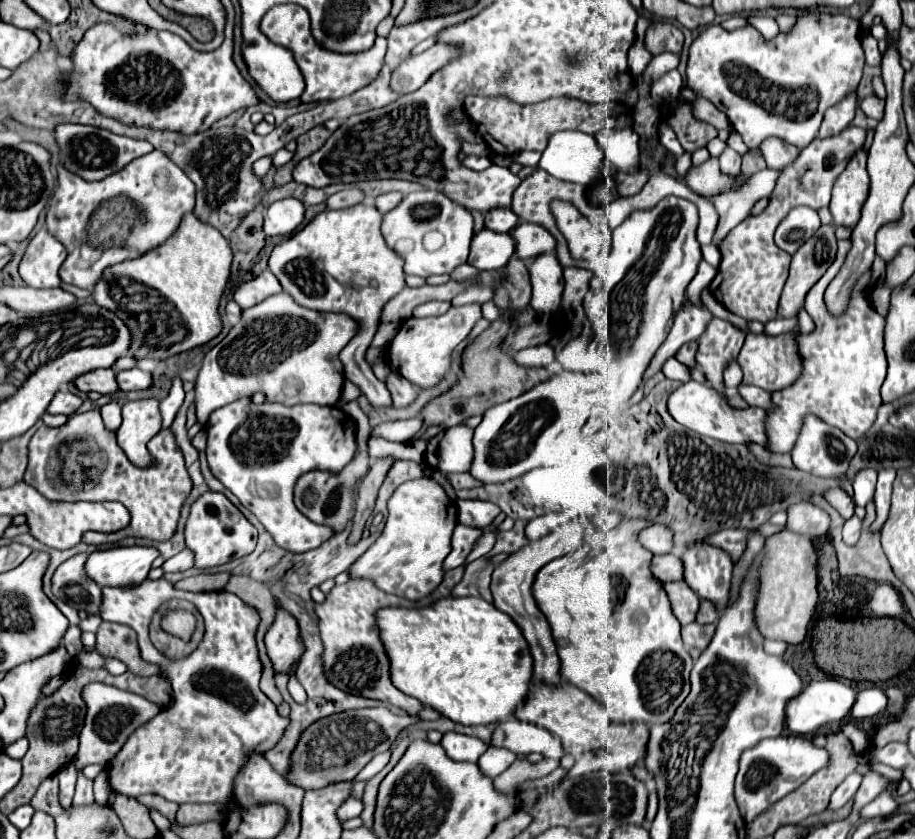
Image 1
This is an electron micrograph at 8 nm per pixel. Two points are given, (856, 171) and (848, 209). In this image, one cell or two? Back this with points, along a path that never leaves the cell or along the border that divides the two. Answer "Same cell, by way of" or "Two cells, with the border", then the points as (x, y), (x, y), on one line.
Same cell, by way of (855, 191)

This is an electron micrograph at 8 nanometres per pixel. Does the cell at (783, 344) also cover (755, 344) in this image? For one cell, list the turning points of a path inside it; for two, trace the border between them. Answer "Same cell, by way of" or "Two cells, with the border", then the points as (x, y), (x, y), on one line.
Same cell, by way of (769, 352)

